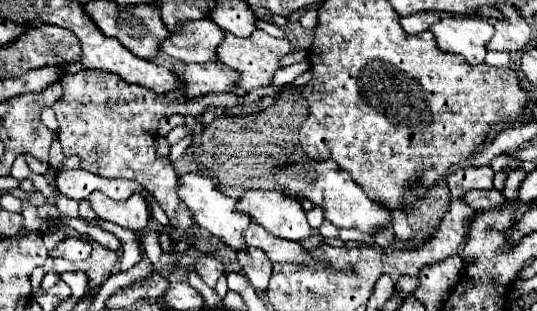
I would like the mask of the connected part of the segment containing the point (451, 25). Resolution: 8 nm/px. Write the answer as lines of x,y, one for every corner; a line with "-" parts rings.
448,17
430,29
440,51
464,55
468,63
484,63
486,43
494,35
494,27
482,17

